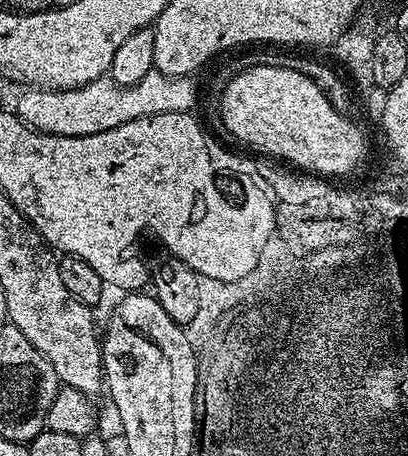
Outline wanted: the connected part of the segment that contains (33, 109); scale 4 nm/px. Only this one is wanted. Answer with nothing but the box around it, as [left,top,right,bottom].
[20,70,193,134]

